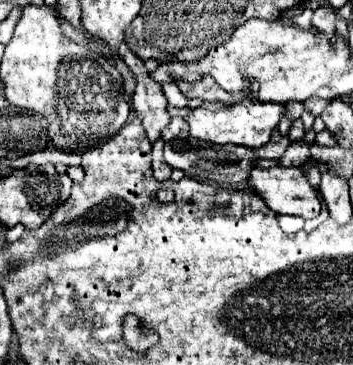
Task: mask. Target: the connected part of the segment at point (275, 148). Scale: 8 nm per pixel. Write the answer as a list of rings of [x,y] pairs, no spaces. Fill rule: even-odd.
[[[275,130],[273,140],[269,144],[265,144],[263,148],[259,148],[257,154],[259,154],[259,158],[279,158],[287,146],[289,146],[289,138],[279,136],[279,132]]]

